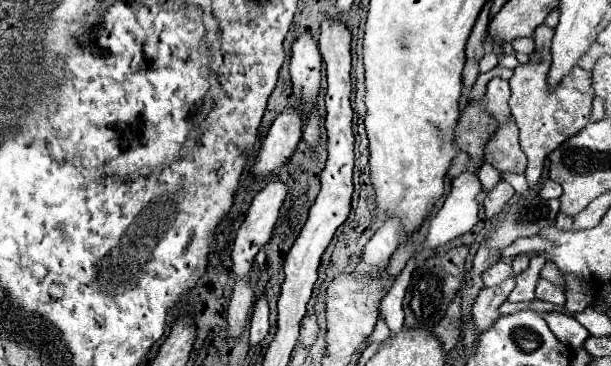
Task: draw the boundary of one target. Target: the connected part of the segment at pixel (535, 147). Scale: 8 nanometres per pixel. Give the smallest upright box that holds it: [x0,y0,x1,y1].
[510,62,594,188]

